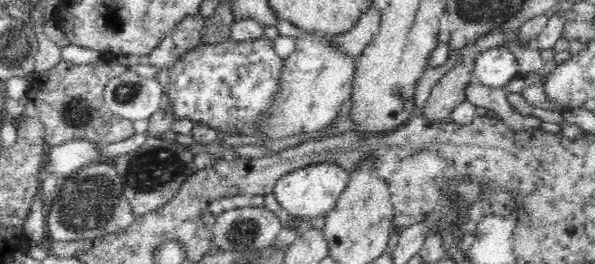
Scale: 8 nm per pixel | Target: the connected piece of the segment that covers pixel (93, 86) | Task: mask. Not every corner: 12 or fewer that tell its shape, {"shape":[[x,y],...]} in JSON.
{"shape":[[62,60],[34,74],[26,116],[47,147],[121,142],[133,121],[105,110],[126,66]]}

